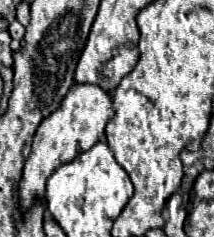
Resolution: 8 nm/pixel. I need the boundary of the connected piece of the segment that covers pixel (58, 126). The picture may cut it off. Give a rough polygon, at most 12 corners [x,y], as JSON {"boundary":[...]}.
{"boundary":[[74,83],[38,127],[20,205],[50,173],[104,141],[112,95]]}

